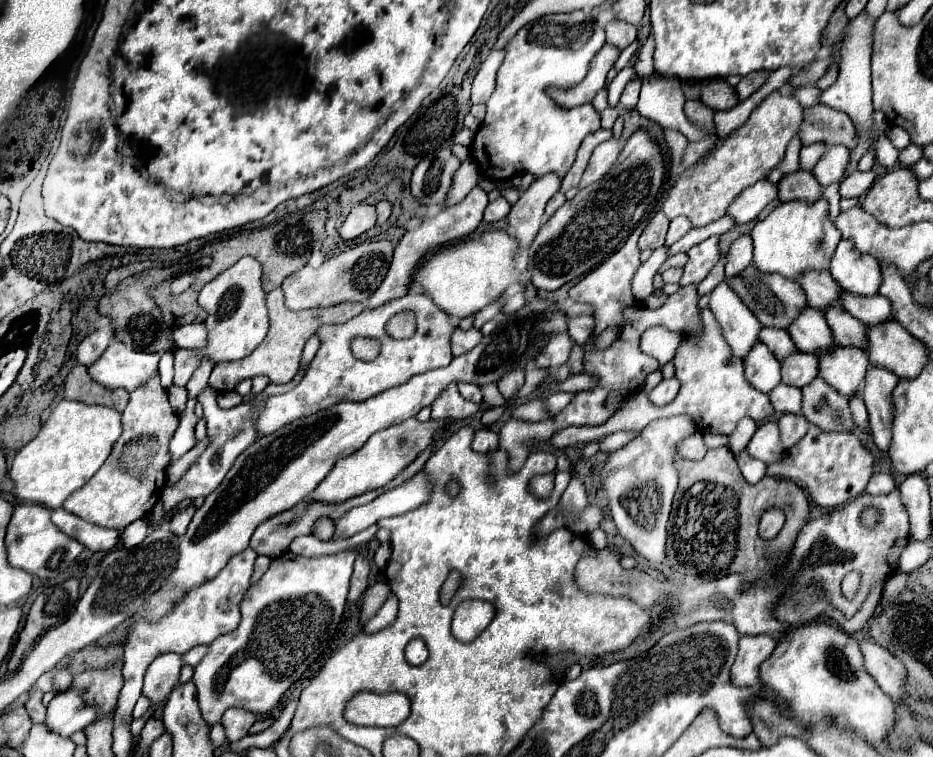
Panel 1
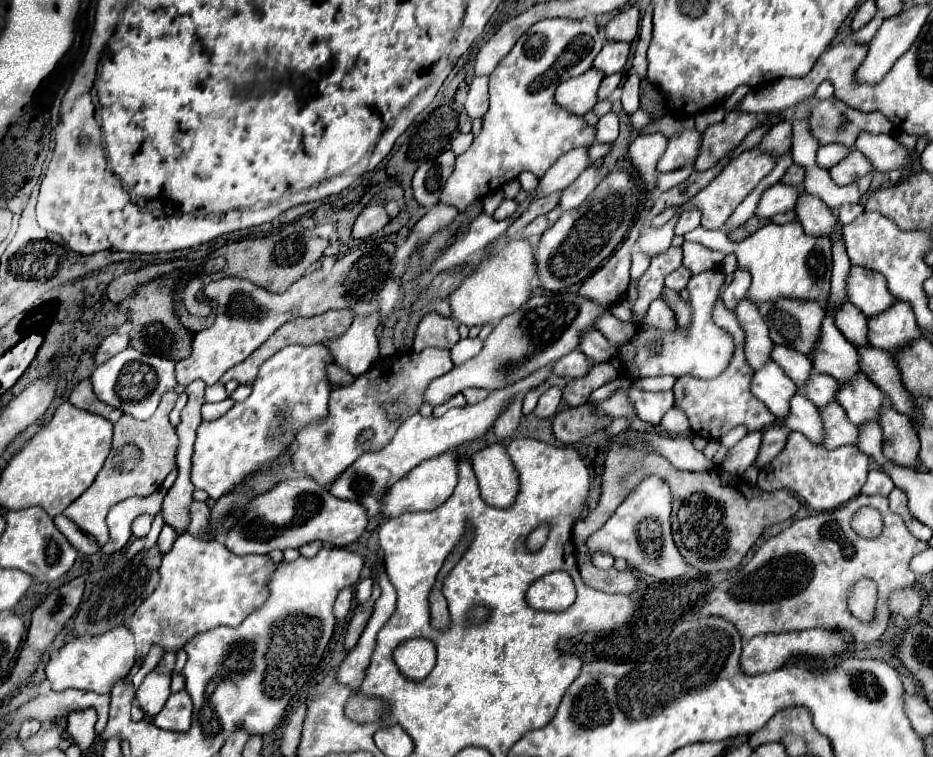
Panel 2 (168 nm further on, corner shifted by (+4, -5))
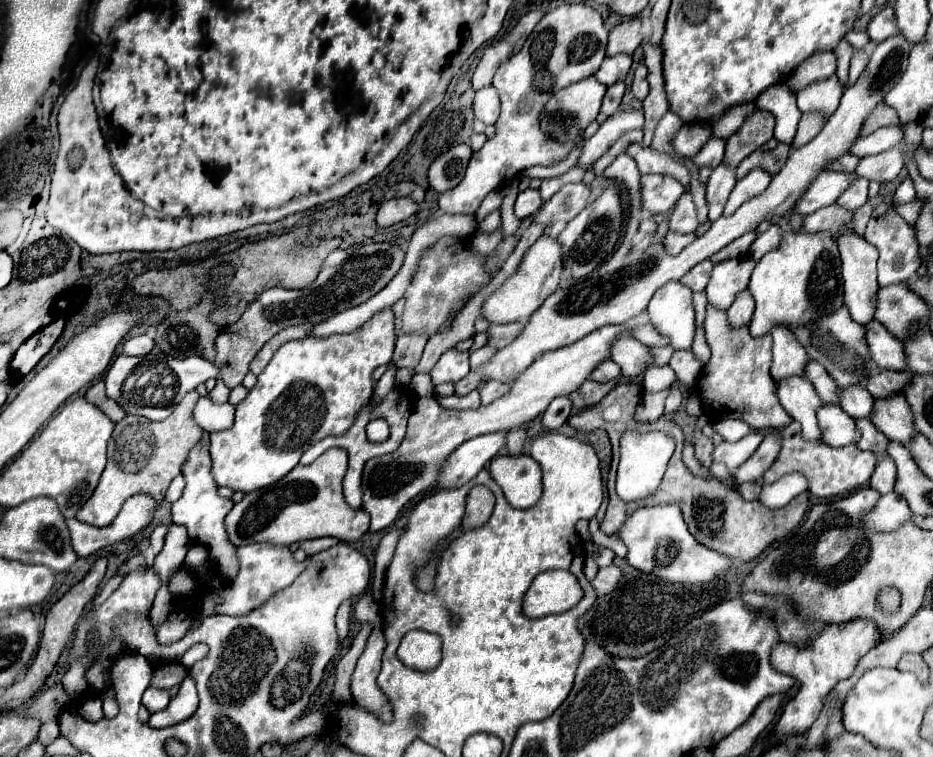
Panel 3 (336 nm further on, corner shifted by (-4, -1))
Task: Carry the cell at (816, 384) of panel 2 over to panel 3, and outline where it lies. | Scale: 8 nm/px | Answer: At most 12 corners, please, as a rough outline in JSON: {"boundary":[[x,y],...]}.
{"boundary":[[860,385],[842,389],[840,407],[868,419],[874,397]]}

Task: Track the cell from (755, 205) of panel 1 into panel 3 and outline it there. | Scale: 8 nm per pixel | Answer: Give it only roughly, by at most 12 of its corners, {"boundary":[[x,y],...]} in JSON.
{"boundary":[[820,173],[794,211],[810,215],[836,199],[856,173]]}

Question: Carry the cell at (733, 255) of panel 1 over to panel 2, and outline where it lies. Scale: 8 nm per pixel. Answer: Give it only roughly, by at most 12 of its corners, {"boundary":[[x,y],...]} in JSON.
{"boundary":[[738,267],[722,293],[724,305],[734,309],[746,297],[750,273]]}

